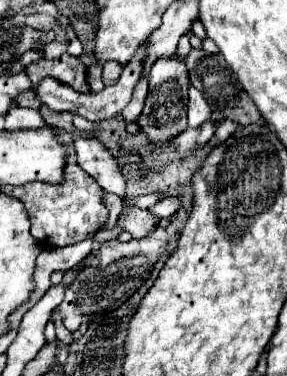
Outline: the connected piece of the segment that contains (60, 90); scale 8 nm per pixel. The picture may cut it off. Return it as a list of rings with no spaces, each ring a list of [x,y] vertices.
[[[140,46],[140,52],[136,52],[136,54],[132,56],[132,62],[128,62],[128,64],[124,66],[124,72],[120,74],[120,80],[118,80],[114,86],[106,86],[104,90],[100,90],[100,92],[96,92],[96,94],[76,92],[72,86],[66,86],[66,84],[58,82],[58,80],[52,78],[52,76],[46,76],[44,80],[40,80],[40,84],[34,86],[34,94],[36,94],[36,98],[38,98],[42,104],[46,104],[48,108],[52,108],[52,110],[56,110],[56,112],[64,112],[64,110],[66,110],[66,112],[72,112],[72,114],[80,114],[80,116],[84,116],[84,118],[90,120],[90,122],[114,118],[114,116],[118,116],[118,114],[124,110],[124,106],[126,106],[126,104],[130,102],[130,98],[132,98],[132,90],[134,90],[134,86],[136,86],[136,82],[138,82],[138,78],[140,78],[140,54],[144,54],[144,46]]]

